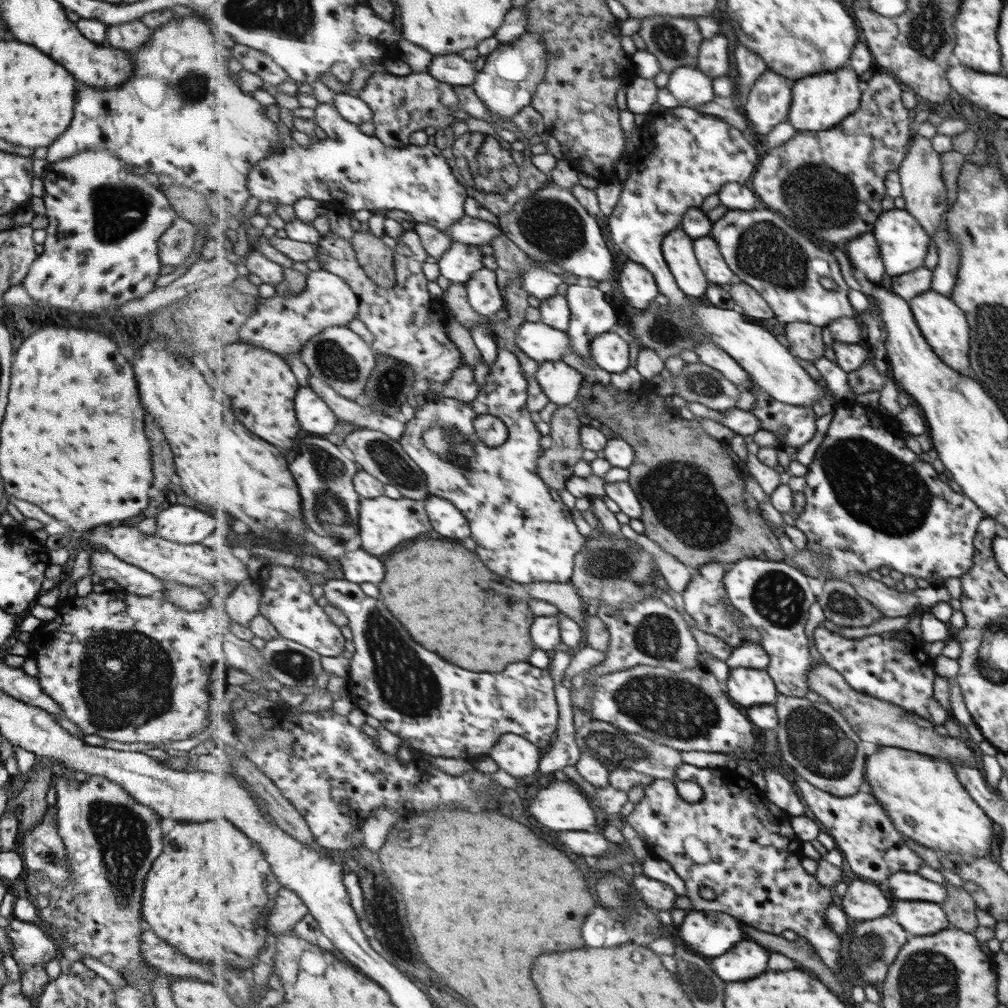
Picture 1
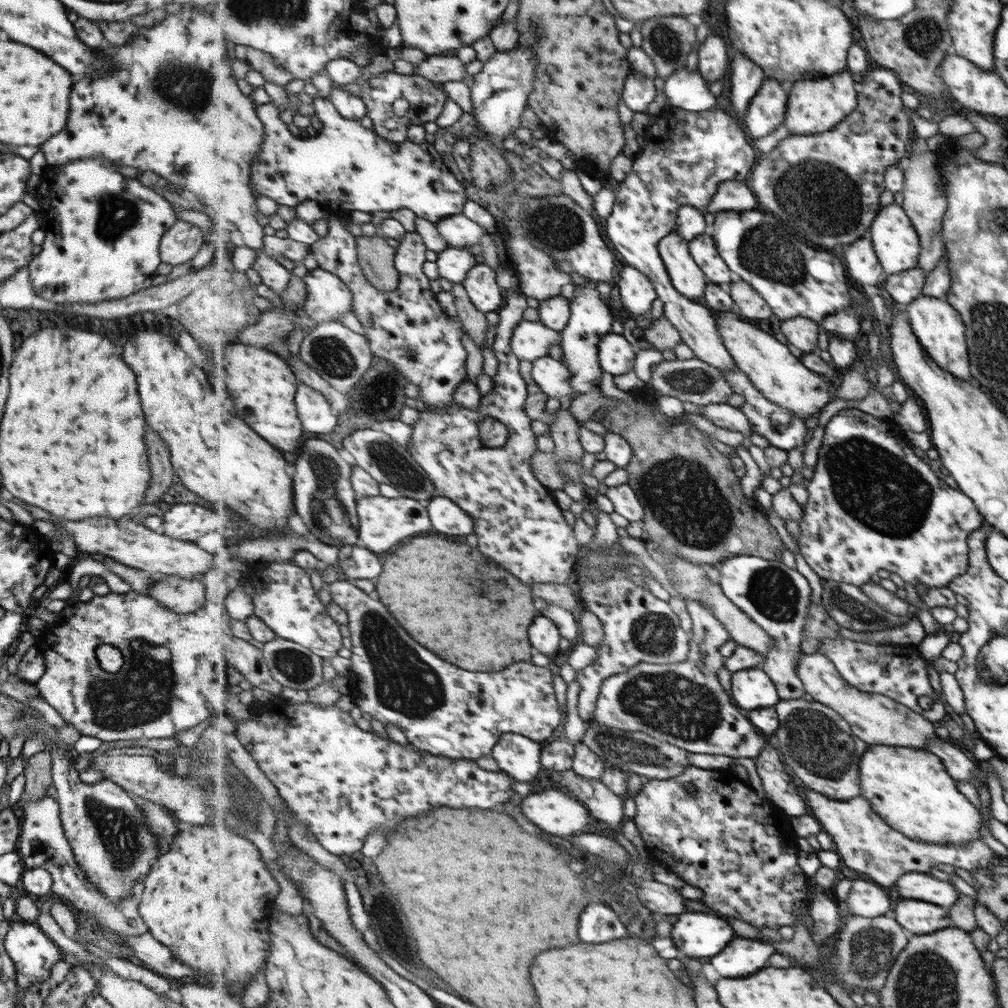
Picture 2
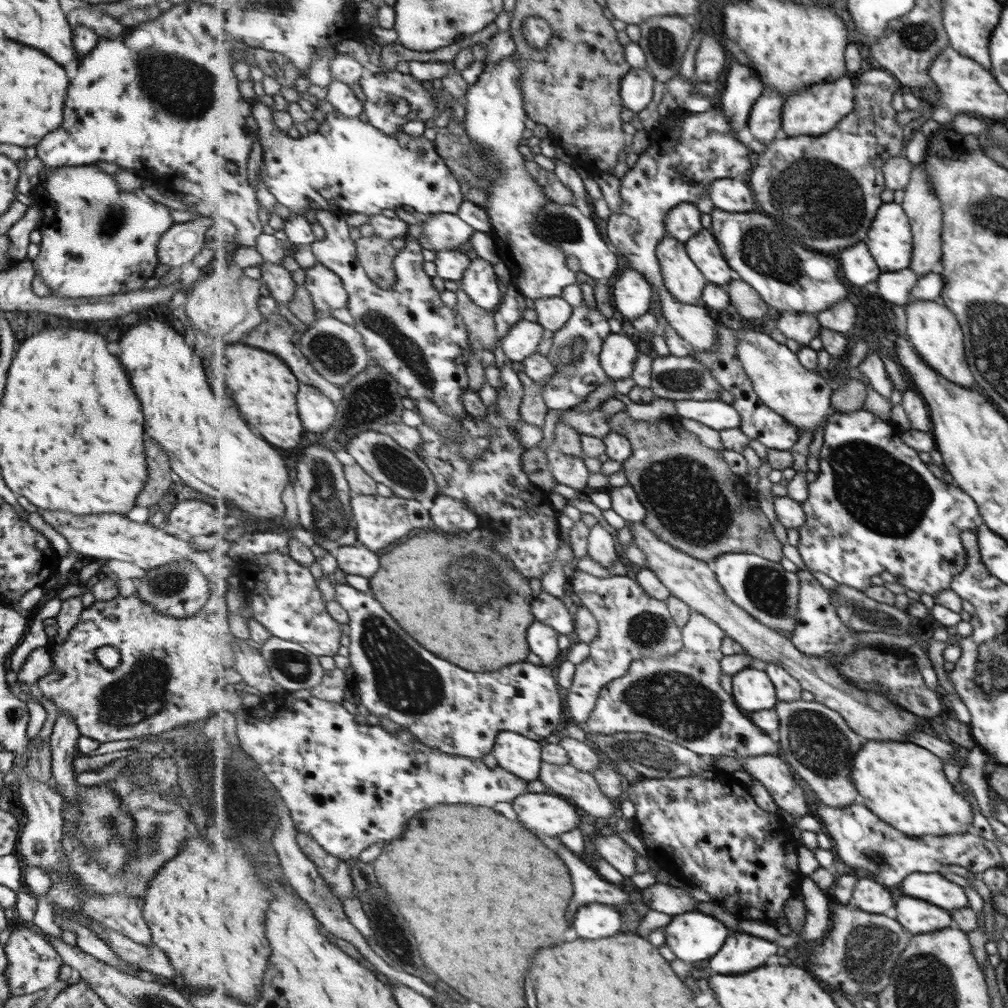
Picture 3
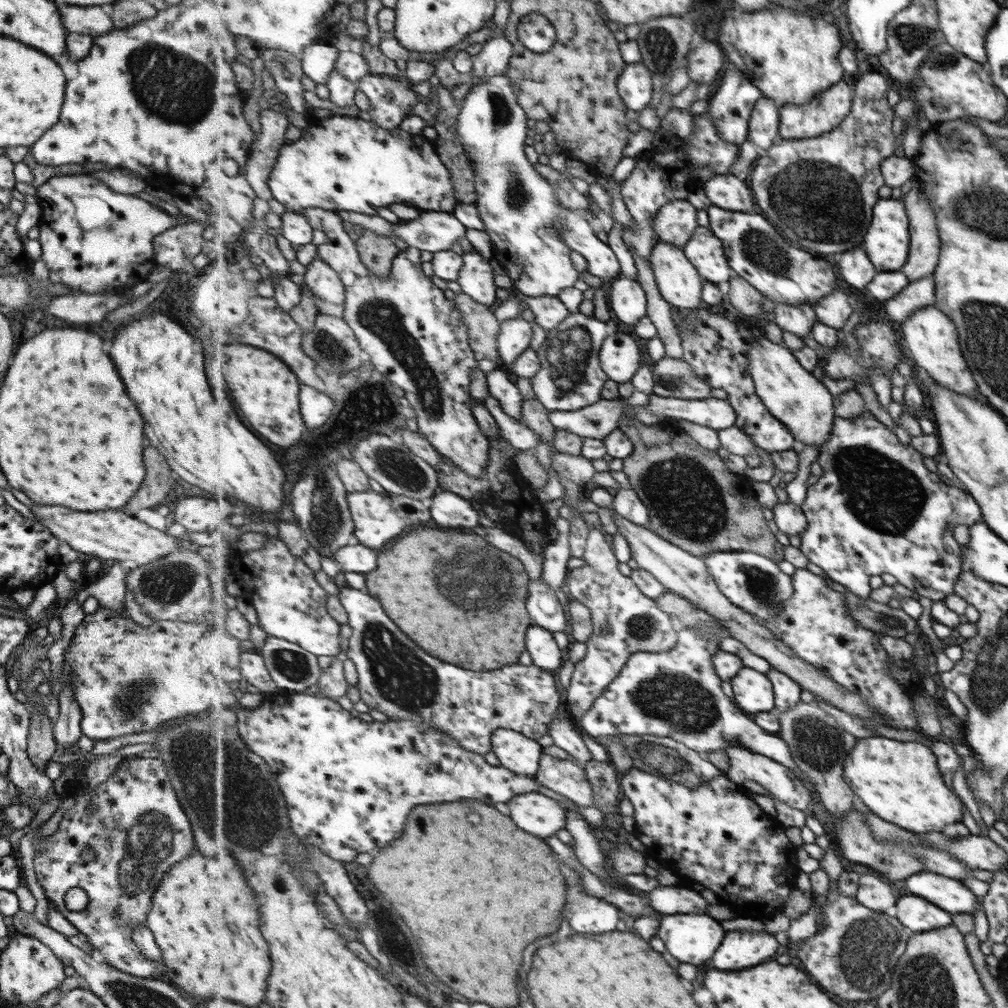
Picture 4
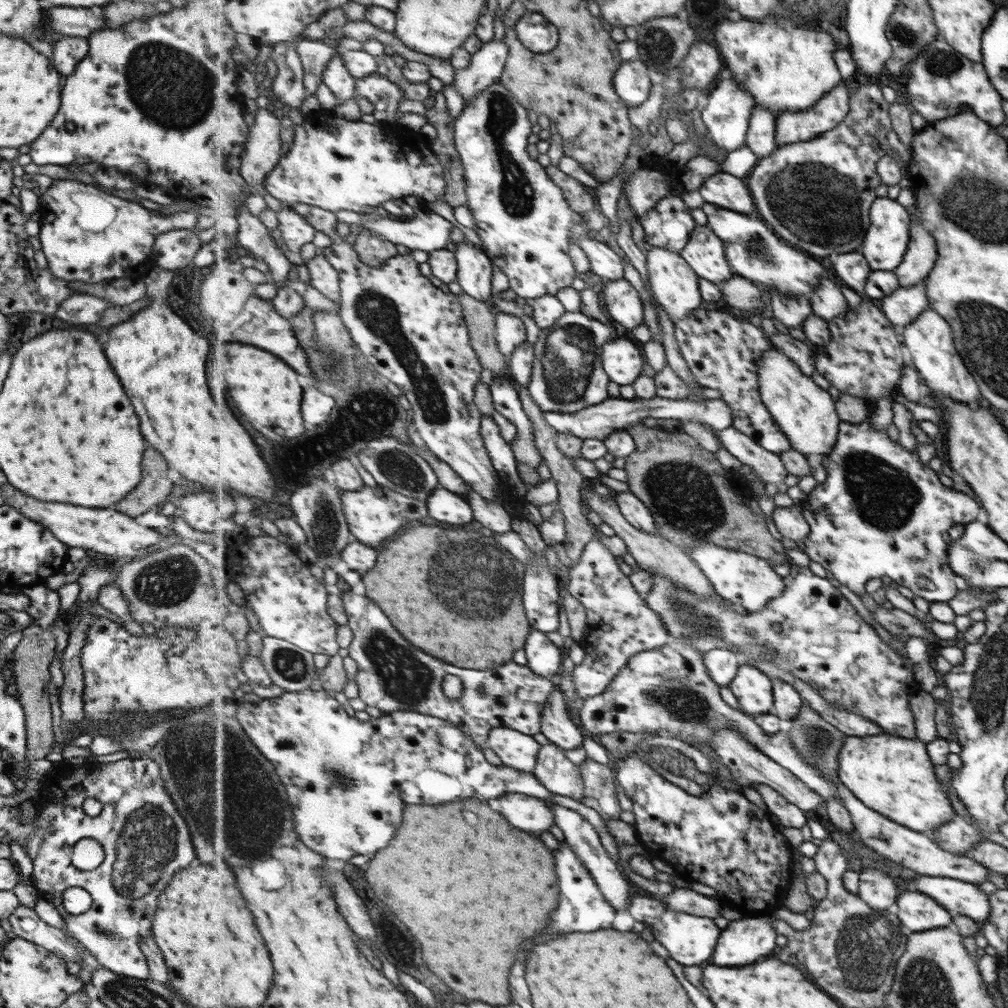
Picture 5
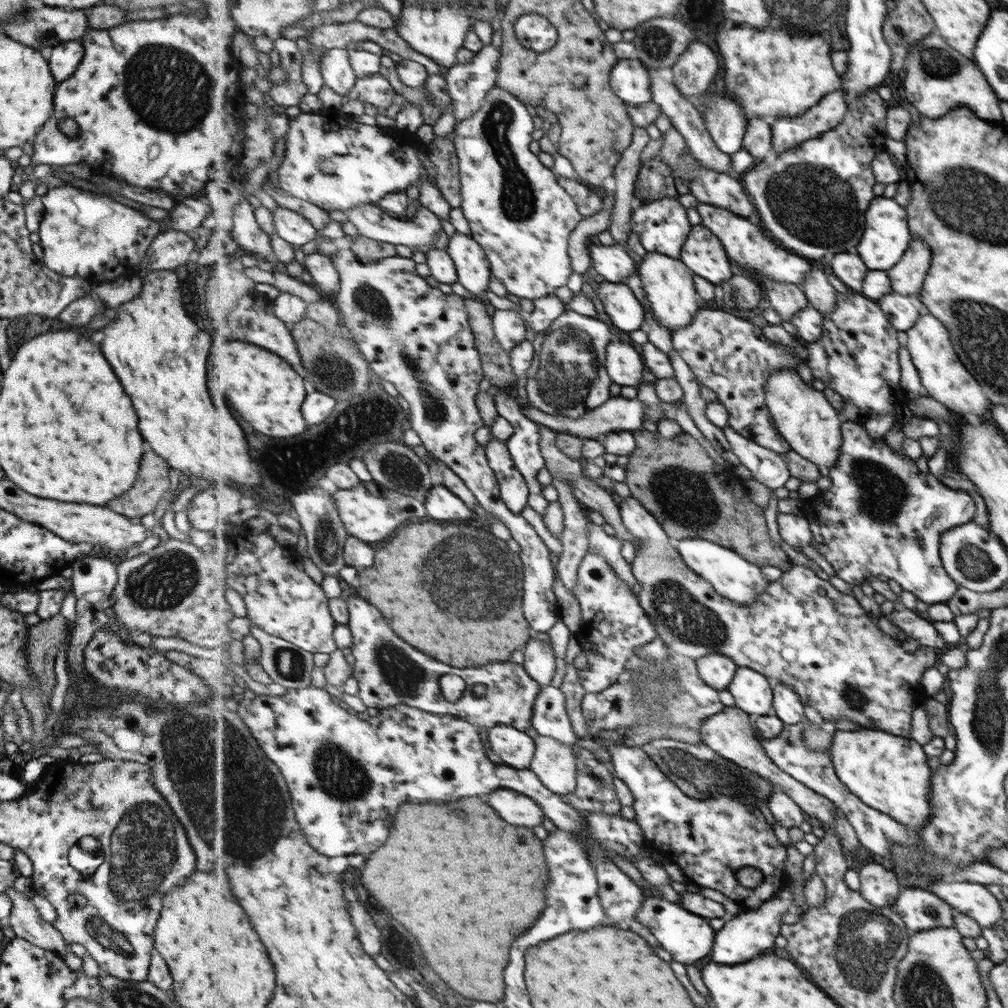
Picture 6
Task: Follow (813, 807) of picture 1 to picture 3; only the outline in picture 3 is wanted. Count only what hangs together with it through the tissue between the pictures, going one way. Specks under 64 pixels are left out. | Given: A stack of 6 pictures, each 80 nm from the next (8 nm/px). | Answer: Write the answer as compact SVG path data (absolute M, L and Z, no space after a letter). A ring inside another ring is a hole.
M819 801L816 812L825 824L825 831L831 838L833 851L842 861L849 866L869 870L875 879L885 886L898 887L901 880L911 873L939 872L942 864L963 866L976 874L991 867L1003 867L995 845L970 832L908 837L879 820L879 816L866 804L852 804L849 807L839 808Z

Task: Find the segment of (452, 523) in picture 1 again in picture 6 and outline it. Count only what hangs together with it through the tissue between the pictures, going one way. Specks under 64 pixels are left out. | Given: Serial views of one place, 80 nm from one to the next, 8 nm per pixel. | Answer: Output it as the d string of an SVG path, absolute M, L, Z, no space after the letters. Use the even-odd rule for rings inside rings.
M444 485L434 487L425 498L427 513L437 520L467 520L471 509L461 497Z

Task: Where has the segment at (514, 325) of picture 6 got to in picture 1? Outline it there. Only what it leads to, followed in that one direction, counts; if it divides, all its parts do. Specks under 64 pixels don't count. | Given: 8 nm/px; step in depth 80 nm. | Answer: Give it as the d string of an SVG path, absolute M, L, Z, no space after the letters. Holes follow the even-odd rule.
M525 321L517 331L516 341L527 356L537 362L555 362L572 352L572 342L567 331L541 322Z

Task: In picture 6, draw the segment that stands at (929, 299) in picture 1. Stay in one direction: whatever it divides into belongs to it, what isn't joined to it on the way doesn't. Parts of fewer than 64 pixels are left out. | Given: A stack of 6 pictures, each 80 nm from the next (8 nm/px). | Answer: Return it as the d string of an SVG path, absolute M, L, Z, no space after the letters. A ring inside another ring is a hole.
M922 311L913 326L903 334L905 335L904 346L908 350L910 361L917 369L920 383L927 390L928 396L946 406L954 418L955 412L957 416L971 420L986 417L989 402L983 396L979 384L959 362L943 324L937 318L933 318L931 313Z

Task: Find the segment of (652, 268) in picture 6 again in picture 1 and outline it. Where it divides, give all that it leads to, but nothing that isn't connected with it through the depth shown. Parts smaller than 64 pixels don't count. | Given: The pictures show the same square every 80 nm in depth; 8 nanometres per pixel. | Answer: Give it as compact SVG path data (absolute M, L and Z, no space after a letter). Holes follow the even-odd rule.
M679 226L663 241L663 254L681 290L691 298L705 300L711 282L707 279L695 252L694 237Z

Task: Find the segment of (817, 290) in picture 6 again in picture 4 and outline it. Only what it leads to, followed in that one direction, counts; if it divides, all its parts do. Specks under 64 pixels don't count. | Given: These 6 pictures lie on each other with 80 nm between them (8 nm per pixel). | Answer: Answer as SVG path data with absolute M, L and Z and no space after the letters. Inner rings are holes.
M837 289L815 304L814 309L818 313L819 321L838 330L847 324L849 316L853 314L853 306L849 304L849 296Z

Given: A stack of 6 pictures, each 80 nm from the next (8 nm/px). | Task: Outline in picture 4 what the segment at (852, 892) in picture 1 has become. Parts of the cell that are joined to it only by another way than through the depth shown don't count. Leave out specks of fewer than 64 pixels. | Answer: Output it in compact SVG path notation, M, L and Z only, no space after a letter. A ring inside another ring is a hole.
M869 871L860 875L860 883L855 898L867 908L883 912L885 908L893 906L895 896L891 894L887 882L877 873Z

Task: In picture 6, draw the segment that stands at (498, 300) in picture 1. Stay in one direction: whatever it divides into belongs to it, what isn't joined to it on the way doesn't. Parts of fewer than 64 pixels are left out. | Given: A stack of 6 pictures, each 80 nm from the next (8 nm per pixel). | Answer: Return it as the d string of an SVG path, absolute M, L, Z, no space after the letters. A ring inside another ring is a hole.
M455 232L446 248L458 268L459 283L477 298L482 298L491 282L492 268L485 249L473 236Z

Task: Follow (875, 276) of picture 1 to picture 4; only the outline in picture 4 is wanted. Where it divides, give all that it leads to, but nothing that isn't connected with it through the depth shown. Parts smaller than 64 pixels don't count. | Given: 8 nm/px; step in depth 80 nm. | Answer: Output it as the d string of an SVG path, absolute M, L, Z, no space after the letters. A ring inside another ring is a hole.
M863 246L857 247L855 252L841 254L837 264L839 264L837 266L839 276L843 274L843 278L851 286L857 286L857 288L867 288L868 284L878 274L875 266L873 266L873 261L869 258Z

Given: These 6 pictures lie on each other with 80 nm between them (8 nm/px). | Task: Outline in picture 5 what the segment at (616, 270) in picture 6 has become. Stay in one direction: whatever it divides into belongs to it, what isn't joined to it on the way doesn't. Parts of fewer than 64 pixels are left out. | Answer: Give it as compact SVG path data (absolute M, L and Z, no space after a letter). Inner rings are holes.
M583 222L576 224L572 232L572 242L576 243L590 258L591 271L602 281L617 281L625 278L627 268L623 253L619 253L607 243L589 236Z

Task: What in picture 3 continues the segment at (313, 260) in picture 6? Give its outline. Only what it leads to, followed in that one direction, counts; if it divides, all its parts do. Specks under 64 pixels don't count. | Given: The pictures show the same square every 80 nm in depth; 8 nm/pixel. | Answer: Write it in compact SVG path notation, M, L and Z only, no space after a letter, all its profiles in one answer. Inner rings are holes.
M316 261L306 270L305 286L310 292L317 316L329 316L331 310L348 308L350 293L338 273Z

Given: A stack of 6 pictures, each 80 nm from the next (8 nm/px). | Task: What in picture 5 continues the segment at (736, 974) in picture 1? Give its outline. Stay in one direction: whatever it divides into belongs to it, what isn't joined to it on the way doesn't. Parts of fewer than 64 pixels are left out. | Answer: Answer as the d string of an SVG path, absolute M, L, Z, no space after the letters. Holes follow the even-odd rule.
M763 914L745 915L731 928L722 930L719 946L715 950L713 964L745 966L757 963L759 958L769 956L777 948L777 934L773 916Z

